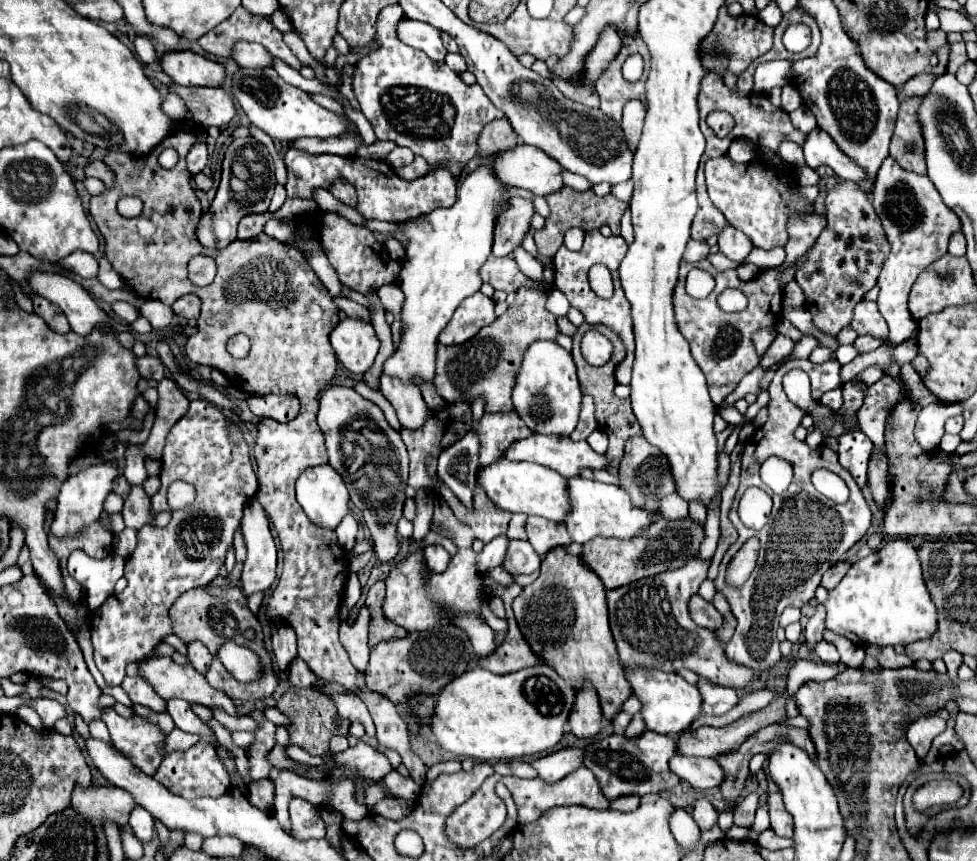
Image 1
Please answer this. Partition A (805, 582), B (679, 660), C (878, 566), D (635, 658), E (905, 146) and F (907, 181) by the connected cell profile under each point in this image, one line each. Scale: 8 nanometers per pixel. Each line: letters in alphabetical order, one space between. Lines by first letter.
A
B D
C
E
F

